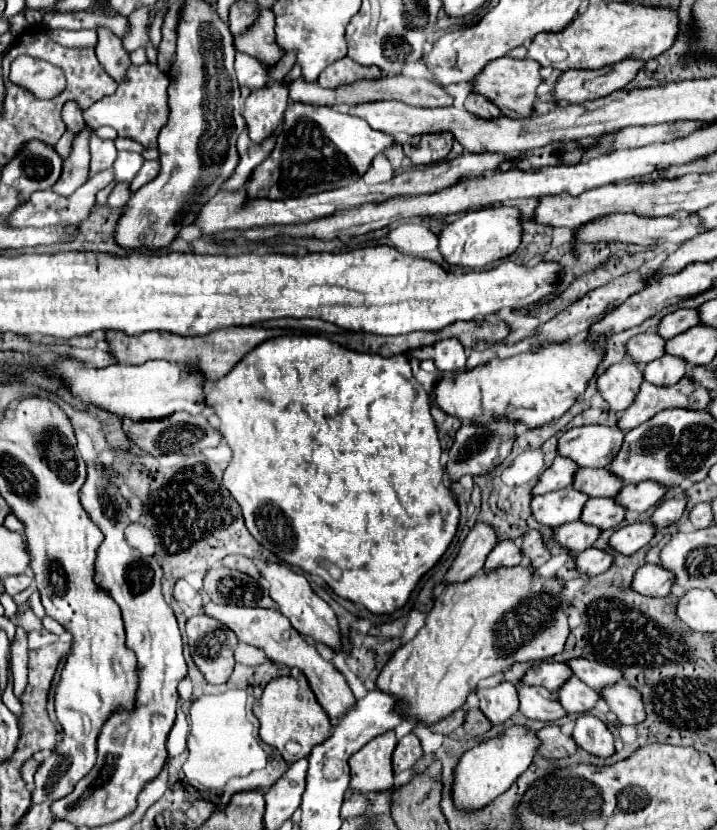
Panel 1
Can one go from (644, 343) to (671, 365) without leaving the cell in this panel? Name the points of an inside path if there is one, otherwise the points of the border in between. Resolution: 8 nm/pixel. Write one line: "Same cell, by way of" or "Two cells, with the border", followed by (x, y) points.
Two cells, with the border (643, 368), (647, 364), (649, 364), (649, 362), (652, 362), (653, 360), (656, 360), (657, 358), (664, 356), (666, 353)

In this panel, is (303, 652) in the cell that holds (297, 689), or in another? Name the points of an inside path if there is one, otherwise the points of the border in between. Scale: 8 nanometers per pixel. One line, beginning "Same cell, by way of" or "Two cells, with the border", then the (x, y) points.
Two cells, with the border (301, 674), (305, 675), (319, 704), (334, 721)

